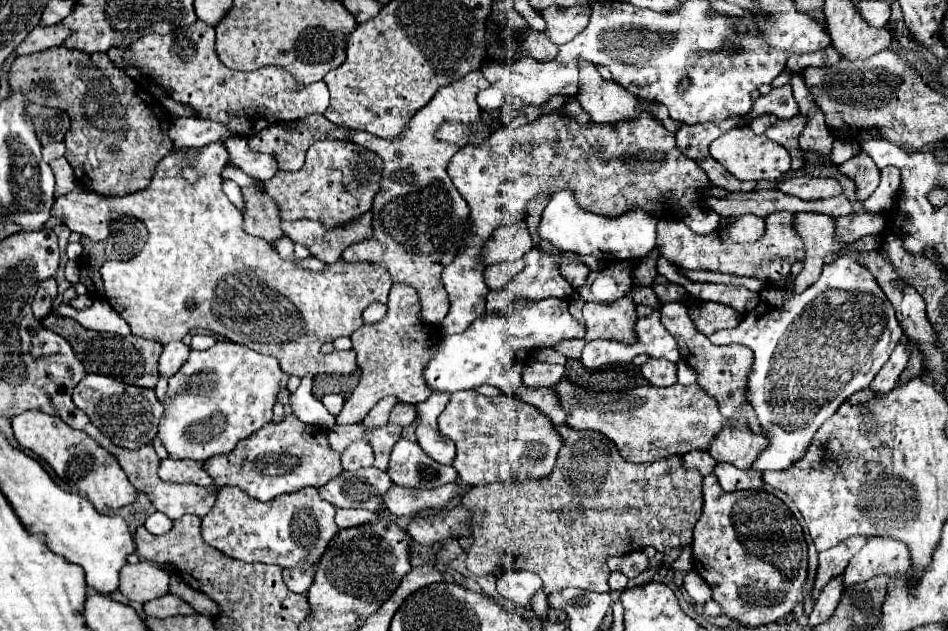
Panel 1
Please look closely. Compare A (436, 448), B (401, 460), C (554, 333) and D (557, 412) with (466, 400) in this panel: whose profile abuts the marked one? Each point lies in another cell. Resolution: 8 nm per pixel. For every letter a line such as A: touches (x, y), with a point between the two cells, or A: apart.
A: touches (448, 438)
B: touches (455, 469)
C: touches (463, 390)
D: touches (535, 407)

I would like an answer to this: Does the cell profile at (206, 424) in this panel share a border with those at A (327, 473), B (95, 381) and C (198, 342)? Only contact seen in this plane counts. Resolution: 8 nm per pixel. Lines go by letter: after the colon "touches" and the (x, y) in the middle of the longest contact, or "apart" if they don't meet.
A: touches (238, 443)
B: touches (159, 419)
C: touches (204, 349)

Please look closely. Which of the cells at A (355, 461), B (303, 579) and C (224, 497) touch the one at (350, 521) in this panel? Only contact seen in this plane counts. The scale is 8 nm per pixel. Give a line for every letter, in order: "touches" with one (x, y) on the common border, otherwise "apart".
A: apart
B: apart
C: touches (335, 520)

